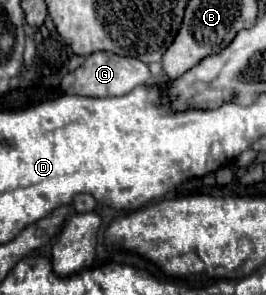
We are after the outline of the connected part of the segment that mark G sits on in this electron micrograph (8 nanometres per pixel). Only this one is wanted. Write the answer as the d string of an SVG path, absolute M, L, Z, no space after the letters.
M94 52L84 60L84 64L78 70L62 76L60 88L66 94L104 98L104 96L124 96L126 92L132 92L138 84L146 84L150 80L152 80L152 74L144 62L134 58L124 58L112 52Z

